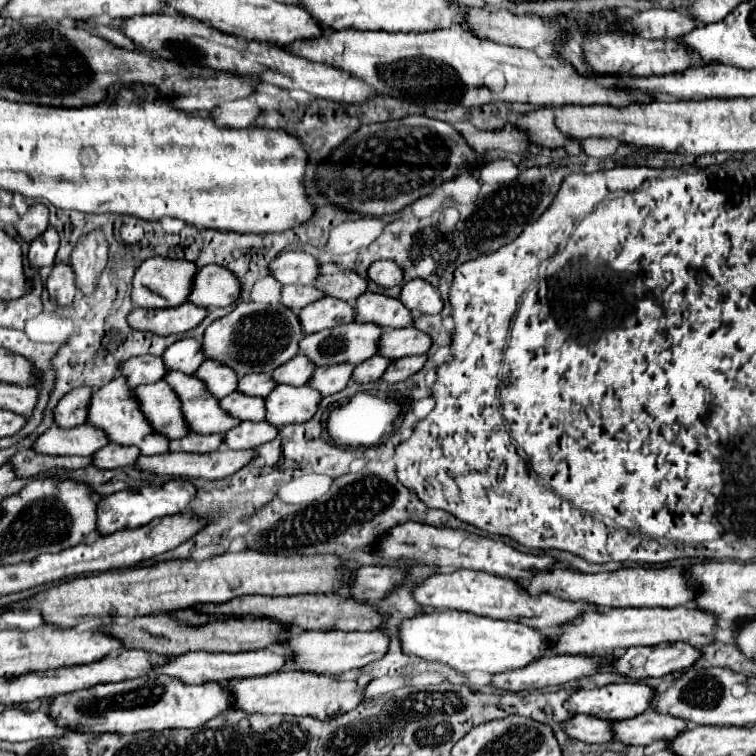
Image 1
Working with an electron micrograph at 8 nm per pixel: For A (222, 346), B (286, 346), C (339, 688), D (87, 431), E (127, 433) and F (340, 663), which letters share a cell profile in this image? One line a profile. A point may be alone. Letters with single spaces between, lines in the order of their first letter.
A B
C
D
E
F

